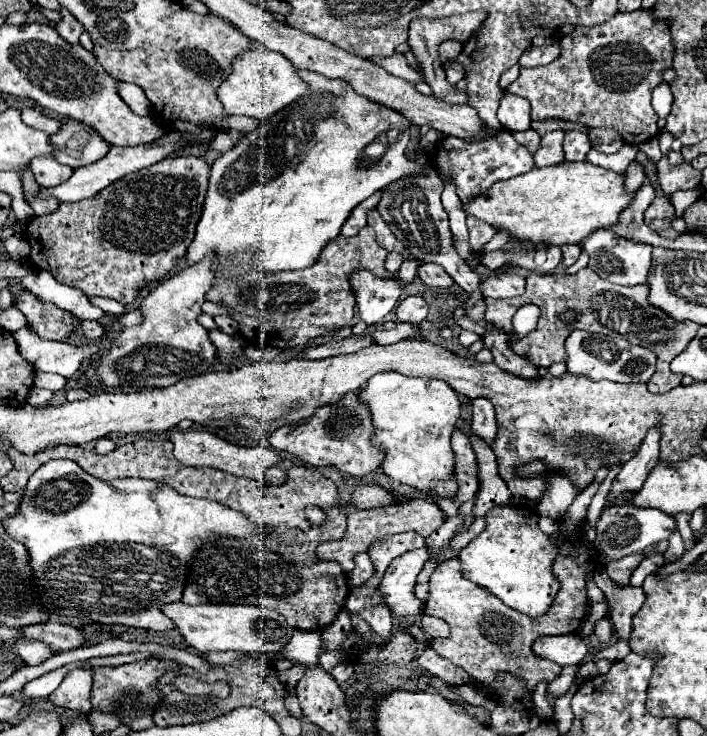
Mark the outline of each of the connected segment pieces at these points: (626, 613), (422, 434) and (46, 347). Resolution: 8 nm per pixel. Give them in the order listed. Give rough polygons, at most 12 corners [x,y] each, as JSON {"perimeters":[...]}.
{"perimeters":[[[603,568],[593,578],[609,600],[617,640],[629,642],[643,590],[617,586]],[[433,378],[359,390],[383,472],[453,496],[459,398]],[[29,326],[13,332],[35,370],[71,378],[99,350],[45,340]]]}

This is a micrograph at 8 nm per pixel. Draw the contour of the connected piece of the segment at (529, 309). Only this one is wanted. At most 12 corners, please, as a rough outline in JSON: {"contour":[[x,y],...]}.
{"contour":[[525,304],[515,312],[516,339],[535,330],[541,310]]}

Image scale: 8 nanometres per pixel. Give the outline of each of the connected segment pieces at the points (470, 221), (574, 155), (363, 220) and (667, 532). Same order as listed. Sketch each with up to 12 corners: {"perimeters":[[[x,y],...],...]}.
{"perimeters":[[[467,216],[469,242],[479,252],[495,234],[495,228]],[[567,132],[565,162],[587,162],[591,142],[583,132]],[[382,190],[361,202],[343,224],[343,236],[355,236],[367,214],[377,206]],[[605,506],[595,544],[605,560],[641,552],[677,530],[657,508]]]}

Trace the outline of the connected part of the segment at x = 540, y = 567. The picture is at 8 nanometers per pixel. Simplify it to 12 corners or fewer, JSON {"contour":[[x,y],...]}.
{"contour":[[525,504],[493,506],[457,556],[467,580],[527,616],[559,590],[559,550]]}

